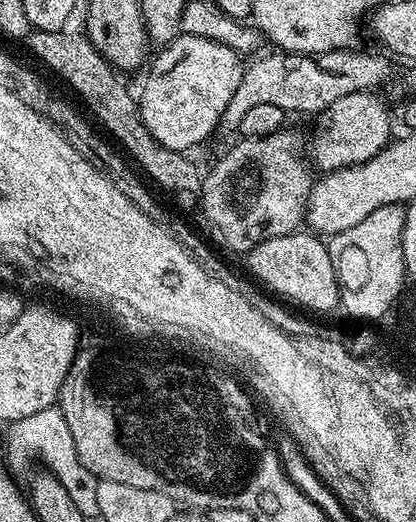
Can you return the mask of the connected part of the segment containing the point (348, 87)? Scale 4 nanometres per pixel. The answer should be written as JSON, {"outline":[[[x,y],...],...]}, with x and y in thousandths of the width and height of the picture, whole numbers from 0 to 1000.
{"outline":[[[808,94],[774,103],[764,115],[745,103],[656,102],[620,107],[601,126],[582,134],[575,165],[555,182],[546,207],[529,224],[538,251],[577,249],[587,222],[620,199],[659,199],[692,218],[755,216],[767,220],[791,209],[796,197],[825,182],[885,176],[913,169],[940,144],[940,115],[928,103],[882,102],[865,94]]]}

